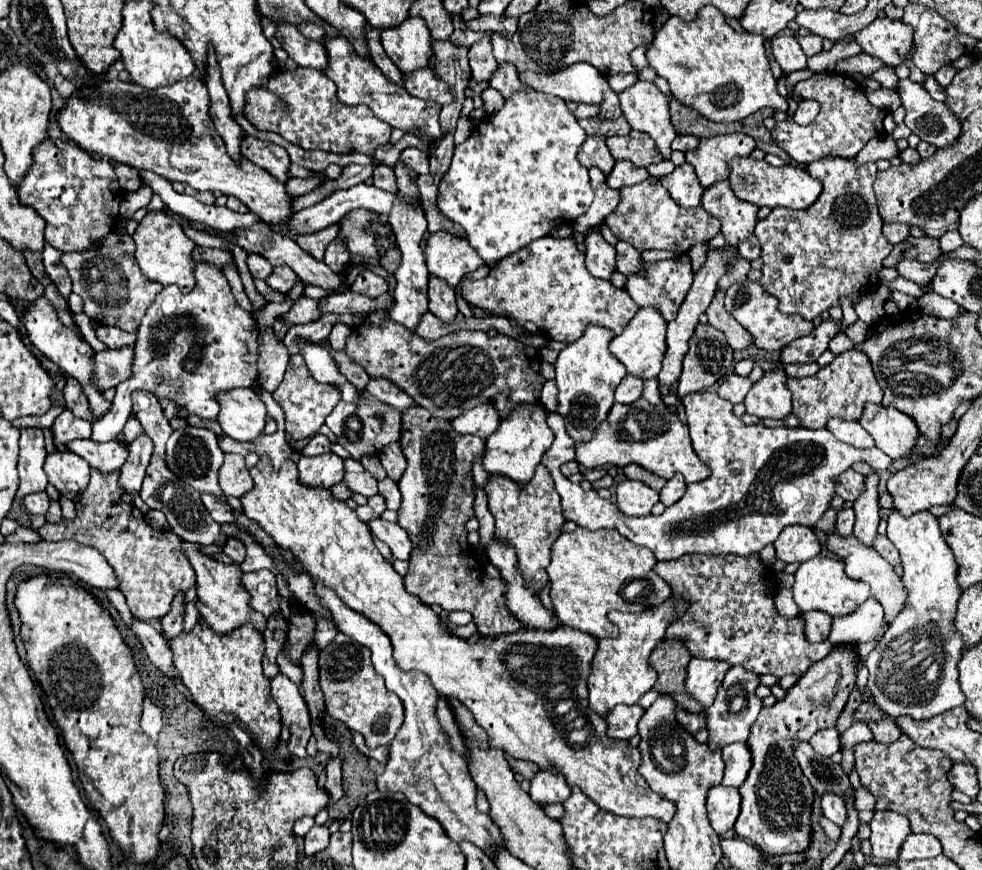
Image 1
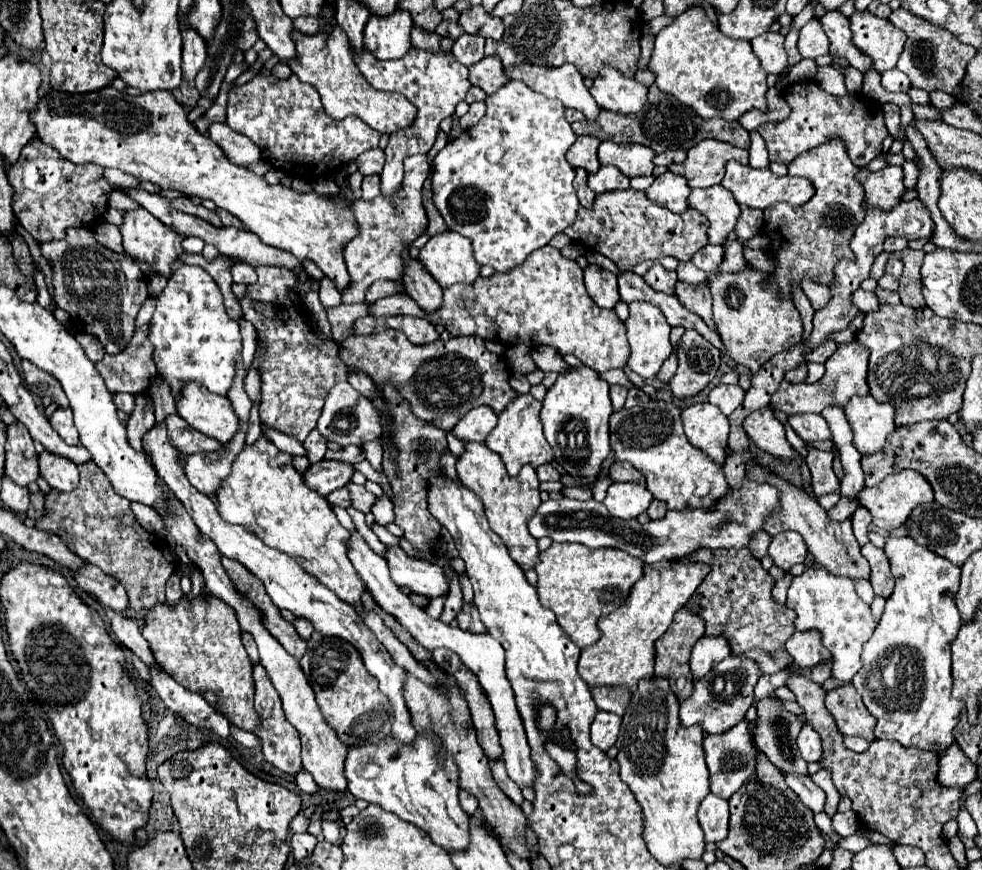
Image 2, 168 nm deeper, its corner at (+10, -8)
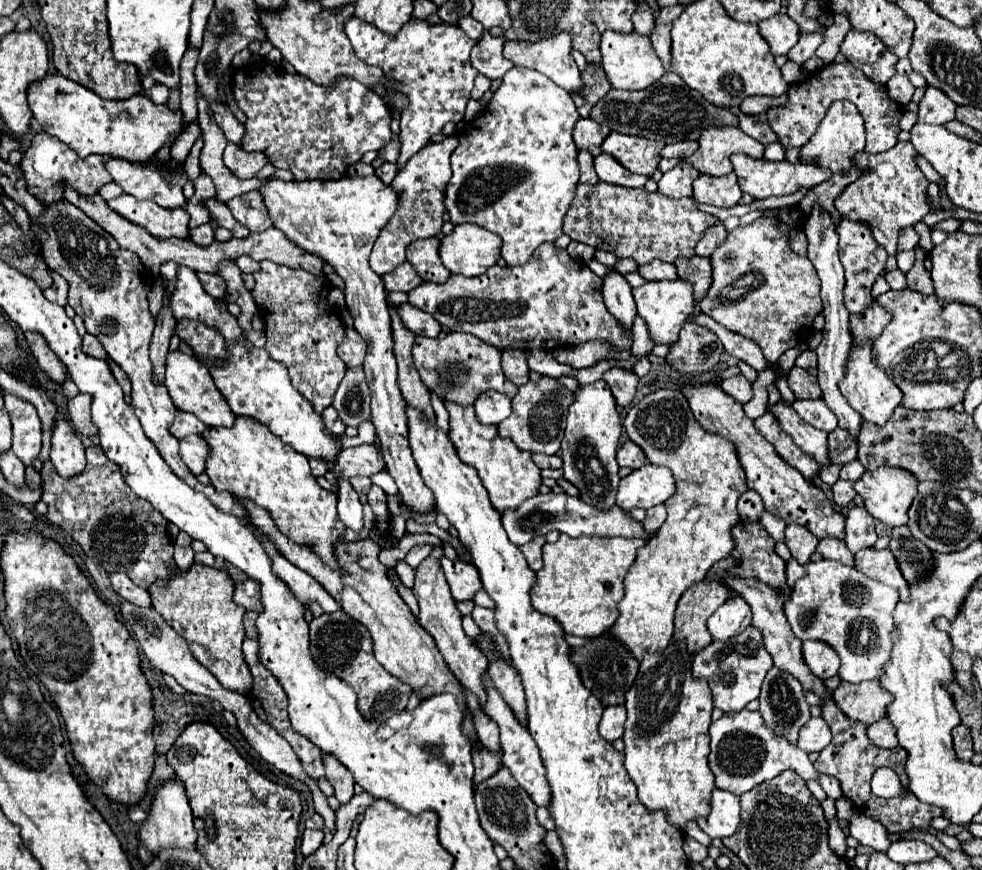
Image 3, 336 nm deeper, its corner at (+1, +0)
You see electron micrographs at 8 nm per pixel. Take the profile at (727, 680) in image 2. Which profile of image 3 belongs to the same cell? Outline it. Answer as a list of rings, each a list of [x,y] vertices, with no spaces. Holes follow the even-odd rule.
[[[747,627],[747,631],[735,635],[735,639],[713,641],[693,657],[693,675],[705,677],[713,691],[715,707],[723,713],[741,711],[749,701],[759,697],[765,673],[773,667],[771,655],[763,647],[763,637],[757,627]]]

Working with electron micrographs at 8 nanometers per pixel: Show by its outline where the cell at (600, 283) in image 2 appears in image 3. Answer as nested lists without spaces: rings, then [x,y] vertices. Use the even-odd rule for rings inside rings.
[[[611,271],[603,279],[603,299],[609,313],[617,319],[619,325],[625,327],[627,335],[633,333],[633,321],[637,317],[637,307],[631,295],[631,285],[623,279],[621,273]]]

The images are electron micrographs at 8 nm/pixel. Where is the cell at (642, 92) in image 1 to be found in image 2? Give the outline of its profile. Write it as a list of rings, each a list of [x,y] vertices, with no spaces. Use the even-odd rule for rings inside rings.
[[[602,67],[590,93],[600,107],[620,115],[640,115],[648,99],[648,87],[624,77],[614,67]]]

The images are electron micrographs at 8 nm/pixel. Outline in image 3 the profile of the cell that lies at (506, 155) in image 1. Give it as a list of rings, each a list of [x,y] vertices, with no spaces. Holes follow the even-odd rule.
[[[509,69],[485,113],[469,123],[467,131],[459,137],[459,147],[451,155],[453,177],[447,185],[445,205],[453,225],[475,223],[497,233],[503,239],[501,257],[507,265],[523,265],[541,243],[555,241],[563,235],[563,217],[573,201],[575,185],[579,183],[577,147],[571,137],[577,119],[579,113],[569,91],[563,91],[535,69]]]

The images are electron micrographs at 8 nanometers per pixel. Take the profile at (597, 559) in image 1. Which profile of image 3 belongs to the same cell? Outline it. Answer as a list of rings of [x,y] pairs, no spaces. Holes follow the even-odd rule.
[[[561,535],[557,543],[547,543],[543,547],[543,569],[539,569],[535,573],[537,583],[531,589],[531,605],[535,609],[539,609],[539,613],[549,615],[557,623],[561,623],[565,633],[571,633],[577,637],[587,637],[587,639],[601,635],[619,617],[617,603],[623,597],[623,579],[635,561],[637,549],[643,545],[645,545],[643,539],[627,539],[627,537],[587,535],[587,537],[573,539],[573,537]]]

